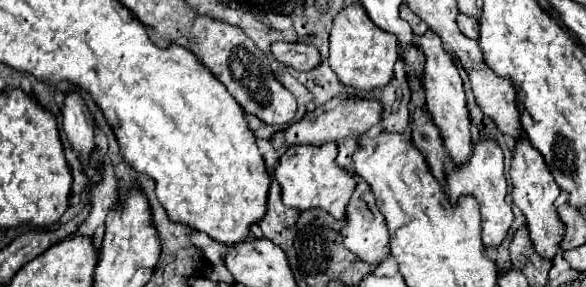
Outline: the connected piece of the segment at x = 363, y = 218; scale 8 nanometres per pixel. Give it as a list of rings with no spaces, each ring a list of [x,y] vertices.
[[[359,178],[353,194],[351,194],[351,200],[347,204],[347,216],[345,216],[345,224],[339,232],[343,236],[343,244],[349,252],[355,254],[355,258],[367,262],[367,264],[373,264],[373,266],[379,266],[381,262],[385,262],[389,256],[391,256],[391,248],[389,248],[389,232],[387,232],[387,224],[385,224],[385,218],[383,214],[377,210],[377,204],[375,204],[375,198],[373,198],[373,192],[371,192],[371,186]]]

